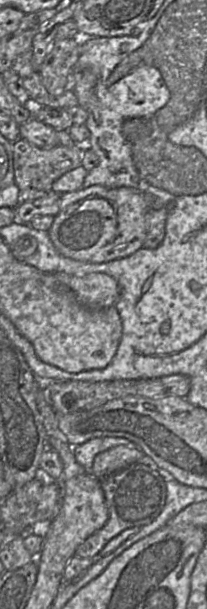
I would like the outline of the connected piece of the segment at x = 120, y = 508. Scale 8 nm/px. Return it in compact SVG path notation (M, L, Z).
M143 463L128 465L102 479L100 483L104 492L109 518L106 524L80 544L74 557L94 558L114 537L126 529L143 527L153 522L161 513L166 500L166 483L159 473Z

